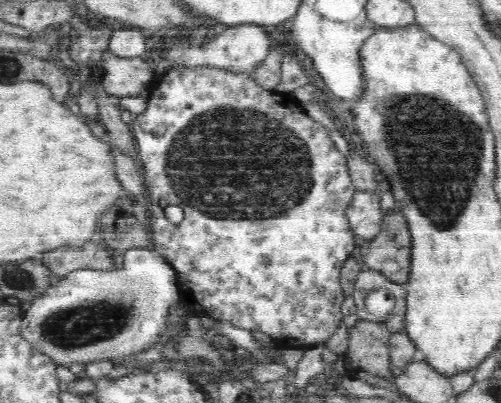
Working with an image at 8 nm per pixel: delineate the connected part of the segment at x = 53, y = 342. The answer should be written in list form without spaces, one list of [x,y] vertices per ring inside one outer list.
[[[153,247],[131,248],[123,256],[121,269],[79,269],[51,285],[24,311],[20,334],[65,368],[131,356],[165,339],[169,308],[181,303],[175,270]]]

